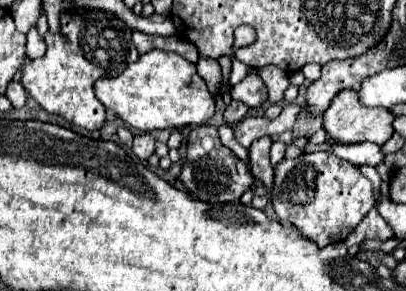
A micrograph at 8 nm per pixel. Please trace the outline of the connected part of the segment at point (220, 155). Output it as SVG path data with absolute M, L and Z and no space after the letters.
M208 123L192 129L186 137L186 159L182 165L180 181L194 197L208 201L208 203L238 201L242 193L252 187L252 175L248 173L246 163L240 161L228 147L220 143L216 127Z

